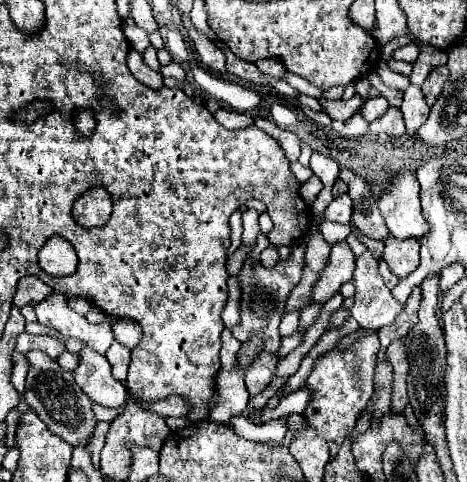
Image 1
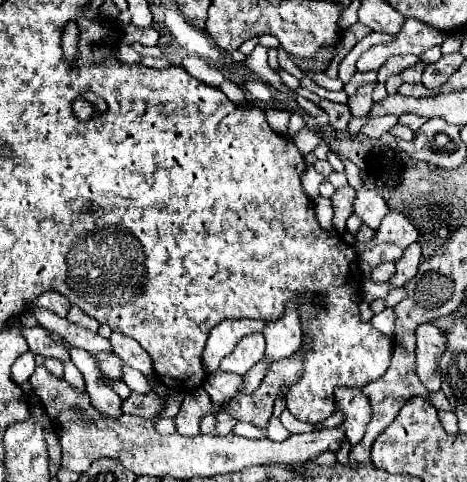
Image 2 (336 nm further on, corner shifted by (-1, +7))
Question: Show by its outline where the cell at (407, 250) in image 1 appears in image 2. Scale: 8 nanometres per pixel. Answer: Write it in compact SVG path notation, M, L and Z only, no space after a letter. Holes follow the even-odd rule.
M413 243L411 247L405 249L403 257L395 263L395 265L397 265L397 271L395 271L395 275L389 279L391 289L403 287L411 277L415 277L419 261L421 261L421 247L419 247L419 243Z

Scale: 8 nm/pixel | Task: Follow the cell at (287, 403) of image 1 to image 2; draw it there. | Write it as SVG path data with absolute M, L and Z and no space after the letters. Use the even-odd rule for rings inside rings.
M383 309L379 315L373 315L371 325L387 337L393 337L395 331L395 313L391 309Z

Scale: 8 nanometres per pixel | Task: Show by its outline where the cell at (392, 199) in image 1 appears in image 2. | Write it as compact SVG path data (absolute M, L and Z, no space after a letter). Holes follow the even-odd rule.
M389 211L385 215L385 219L381 221L381 227L377 229L375 241L377 243L389 241L389 243L399 245L401 249L407 249L411 243L417 241L417 237L419 237L417 229L413 227L413 223L403 213Z

